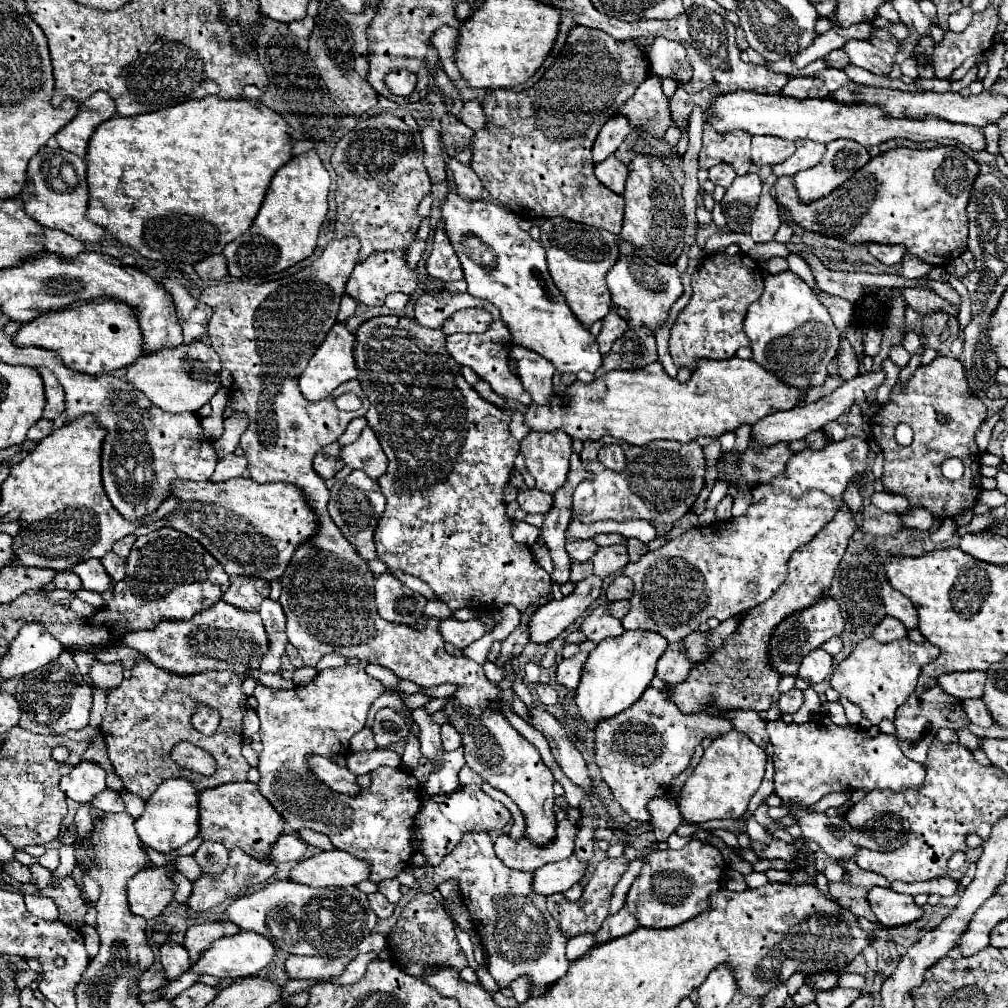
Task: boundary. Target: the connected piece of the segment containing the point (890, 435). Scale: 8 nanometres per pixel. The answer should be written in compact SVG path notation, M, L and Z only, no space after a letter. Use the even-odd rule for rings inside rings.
M936 357L930 365L918 367L904 385L896 385L890 399L880 405L870 419L872 435L884 453L882 483L888 493L904 493L910 507L924 507L940 517L954 517L960 511L974 507L980 485L980 451L974 441L974 433L986 419L986 407L980 399L970 397L964 367L958 359ZM938 413L950 417L948 423L938 423ZM898 423L908 423L914 431L914 441L902 447L894 439ZM948 457L958 457L964 463L964 477L960 481L948 481L940 465Z

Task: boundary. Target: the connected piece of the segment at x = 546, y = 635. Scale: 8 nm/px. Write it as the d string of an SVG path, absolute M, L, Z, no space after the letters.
M594 575L576 583L574 593L564 597L562 601L550 601L538 607L528 621L528 639L536 645L546 645L556 639L564 629L568 629L584 611L600 597L602 579L594 579Z

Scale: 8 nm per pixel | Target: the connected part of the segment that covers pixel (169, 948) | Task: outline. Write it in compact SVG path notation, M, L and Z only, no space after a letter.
M166 941L160 949L160 961L164 967L164 973L170 981L178 979L184 971L192 967L192 961L188 957L188 951L182 945L176 945L172 941Z

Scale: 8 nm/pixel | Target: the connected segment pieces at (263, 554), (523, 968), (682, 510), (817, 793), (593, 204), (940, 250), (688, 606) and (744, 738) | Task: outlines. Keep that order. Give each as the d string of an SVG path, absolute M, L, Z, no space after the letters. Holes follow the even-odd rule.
M234 477L224 483L178 481L172 495L180 497L180 507L170 513L168 527L204 545L230 577L258 577L266 583L282 579L296 547L318 531L318 519L304 491L292 483L256 483L246 477Z
M470 833L462 843L434 867L434 881L442 883L458 879L460 895L472 915L474 933L488 953L488 971L498 987L508 987L518 977L530 979L530 997L544 995L562 975L566 975L570 961L566 959L568 937L546 909L546 897L534 893L534 875L516 871L500 863L494 853L490 835Z
M604 437L600 441L584 441L584 449L580 453L584 469L592 475L590 479L584 479L576 491L574 491L574 519L582 523L590 521L632 521L632 519L646 519L654 525L658 537L664 537L670 533L674 523L684 517L694 501L698 499L702 487L704 487L704 451L702 447L694 443L670 443L670 441L658 441L658 443L646 443L646 447L634 447L630 443L622 443L620 439ZM602 445L620 445L626 455L626 467L618 471L608 471L598 461L598 449Z
M816 713L804 725L786 725L782 719L768 721L766 729L774 745L776 795L782 801L810 807L834 791L898 791L902 787L918 787L924 779L922 763L914 763L902 755L896 735L878 733L870 737L860 725L834 725L826 713Z
M574 27L568 35L564 55L544 77L528 91L514 93L506 89L488 91L482 103L488 127L474 133L472 171L480 177L488 193L522 219L566 217L576 223L620 233L624 217L624 199L602 187L594 175L592 143L600 127L630 99L636 87L648 77L648 59L632 41L614 41L610 35L590 27Z
M952 145L922 151L898 147L872 157L852 179L814 203L800 201L792 177L780 177L774 189L776 201L788 209L790 221L802 229L854 245L900 243L924 263L946 267L966 251L966 205L978 171L978 163Z
M846 437L838 443L830 441L822 451L804 449L794 453L778 477L752 489L752 505L742 517L718 521L718 525L694 527L664 547L648 551L638 563L628 563L622 571L634 579L636 589L630 599L632 607L622 619L624 629L658 631L668 639L668 643L676 643L698 631L698 625L706 623L710 617L726 621L770 599L786 579L786 563L790 555L804 543L812 541L812 537L826 527L834 519L836 511L844 505L842 493L846 487L850 483L854 483L860 491L866 487L866 459L868 443L860 437Z
M730 731L714 739L676 799L682 817L692 823L704 823L708 819L740 819L746 813L748 801L762 783L764 769L766 753L754 745L748 735Z

